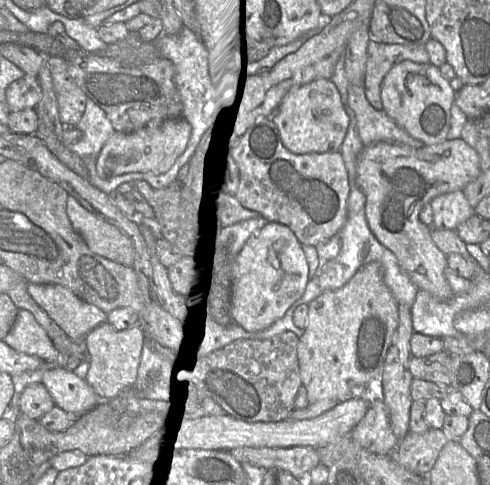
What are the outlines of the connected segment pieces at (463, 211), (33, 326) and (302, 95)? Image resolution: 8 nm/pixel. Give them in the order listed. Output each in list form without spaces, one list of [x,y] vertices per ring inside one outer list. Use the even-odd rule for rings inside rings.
[[[462,190],[436,196],[430,205],[433,211],[432,227],[436,229],[456,230],[474,213]]]
[[[18,310],[14,324],[3,340],[14,350],[28,355],[37,356],[47,363],[59,364],[63,361],[62,354],[55,348],[53,341],[45,329],[28,310]]]
[[[329,79],[295,87],[270,117],[284,146],[293,154],[339,152],[349,126],[349,115],[336,85]]]

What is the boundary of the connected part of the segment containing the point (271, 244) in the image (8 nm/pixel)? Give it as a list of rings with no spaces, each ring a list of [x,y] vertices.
[[[268,222],[256,235],[251,236],[231,267],[231,318],[247,331],[260,331],[284,316],[288,308],[305,292],[309,281],[309,267],[302,244],[286,226]]]

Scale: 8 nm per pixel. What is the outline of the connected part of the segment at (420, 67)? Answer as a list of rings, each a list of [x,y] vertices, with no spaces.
[[[401,61],[383,79],[382,109],[413,138],[424,145],[434,145],[447,140],[451,127],[451,106],[456,93],[450,81],[432,63]]]

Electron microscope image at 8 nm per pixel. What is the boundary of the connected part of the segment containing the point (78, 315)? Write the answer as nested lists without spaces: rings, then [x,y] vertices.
[[[27,283],[27,292],[33,300],[72,338],[85,338],[95,327],[107,321],[107,313],[89,303],[72,290],[59,284]]]

